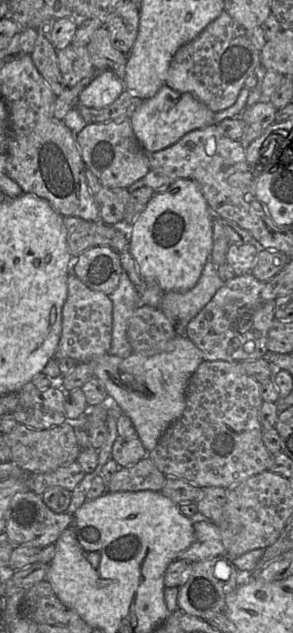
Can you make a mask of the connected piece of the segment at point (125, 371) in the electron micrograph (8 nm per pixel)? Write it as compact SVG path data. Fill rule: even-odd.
M177 335L167 343L167 349L145 356L133 352L127 357L108 353L92 358L94 376L101 380L122 413L132 421L145 449L152 451L166 429L178 420L185 409L188 381L204 361L201 350L186 335Z

